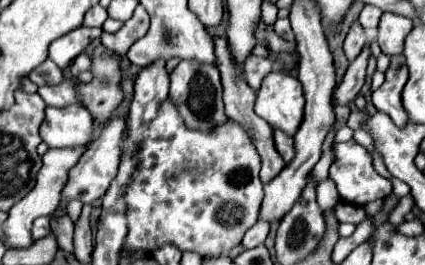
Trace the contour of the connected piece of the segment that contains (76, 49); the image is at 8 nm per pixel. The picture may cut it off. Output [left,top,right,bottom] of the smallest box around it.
[48,27,98,67]

